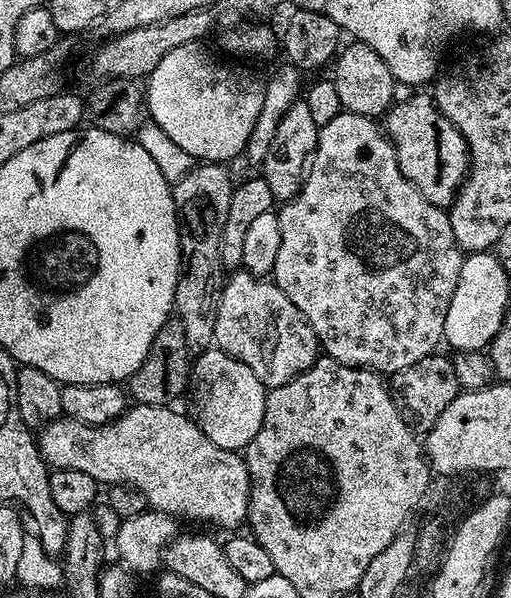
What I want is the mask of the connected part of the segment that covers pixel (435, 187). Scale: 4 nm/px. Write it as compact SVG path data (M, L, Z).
M431 93L409 94L412 95L405 102L397 101L389 106L382 118L382 129L392 141L402 176L406 176L406 180L410 180L410 184L414 184L414 188L422 192L426 200L430 200L430 204L441 208L451 207L468 174L468 145L458 128L454 128L451 120L440 113Z

